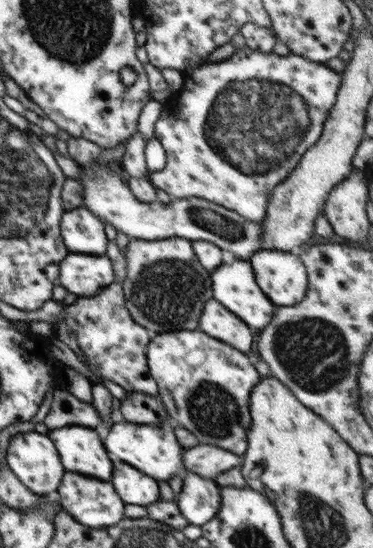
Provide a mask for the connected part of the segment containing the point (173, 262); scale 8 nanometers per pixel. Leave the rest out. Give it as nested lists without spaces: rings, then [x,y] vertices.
[[[172,237],[130,241],[126,261],[128,277],[122,287],[126,307],[136,323],[145,327],[152,335],[199,327],[198,319],[202,315],[204,303],[212,299],[212,281],[189,239]]]

